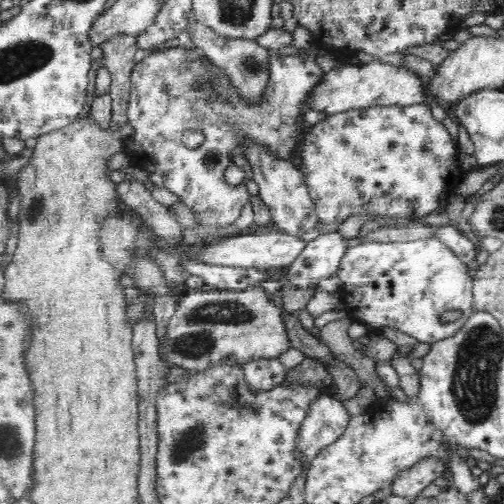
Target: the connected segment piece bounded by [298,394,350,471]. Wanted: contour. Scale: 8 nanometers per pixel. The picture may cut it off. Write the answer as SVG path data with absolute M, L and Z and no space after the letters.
M330 394L316 399L309 408L305 421L300 425L298 445L301 458L309 469L312 459L324 448L333 444L346 431L350 414L344 405Z

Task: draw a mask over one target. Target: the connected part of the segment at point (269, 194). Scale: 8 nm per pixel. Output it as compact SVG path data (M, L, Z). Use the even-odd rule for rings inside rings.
M248 141L245 144L245 157L251 165L253 180L259 185L259 197L268 206L272 225L277 230L282 230L286 234L301 237L305 232L310 232L319 224L316 211L314 211L314 201L304 185L304 177L300 169L295 166L291 159L284 160L276 157L264 149L258 147L256 143Z

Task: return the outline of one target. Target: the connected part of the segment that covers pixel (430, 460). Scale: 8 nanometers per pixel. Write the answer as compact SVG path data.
M426 457L410 469L403 470L392 483L396 496L414 499L426 486L432 484L438 476L443 476L445 464L434 457Z

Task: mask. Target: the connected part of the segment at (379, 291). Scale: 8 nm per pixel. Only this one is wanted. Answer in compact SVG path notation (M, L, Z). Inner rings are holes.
M435 236L429 237L427 239L418 239L413 241L394 241L394 242L364 242L358 241L353 247L348 247L346 254L341 258L337 275L341 280L341 291L342 291L342 300L344 300L344 311L349 316L352 322L358 322L364 325L369 332L378 332L378 329L383 327L392 327L396 330L412 336L415 340L418 340L419 343L428 343L433 345L436 342L452 338L454 334L458 334L462 330L462 326L468 322L468 318L474 314L473 309L473 278L468 275L469 268L465 265L457 256L454 254L454 251L443 241ZM449 311L460 311L461 316L454 323L440 323L438 318L441 318L443 313Z

